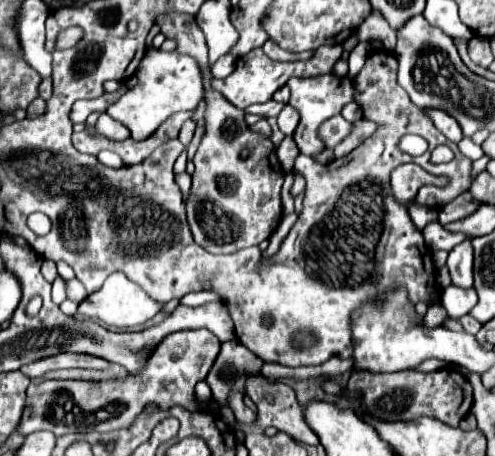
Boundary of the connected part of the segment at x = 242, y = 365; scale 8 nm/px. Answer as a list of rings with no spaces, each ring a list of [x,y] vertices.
[[[236,341],[222,343],[222,351],[218,353],[206,383],[212,389],[214,401],[220,405],[220,417],[228,425],[234,425],[234,413],[230,409],[228,397],[230,393],[246,395],[246,379],[250,375],[258,375],[264,361],[256,357],[246,345]]]

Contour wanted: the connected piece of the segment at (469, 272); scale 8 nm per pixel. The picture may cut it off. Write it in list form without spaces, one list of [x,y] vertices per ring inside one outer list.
[[[470,240],[457,245],[448,255],[448,269],[452,283],[458,287],[473,287],[474,284],[474,252]]]

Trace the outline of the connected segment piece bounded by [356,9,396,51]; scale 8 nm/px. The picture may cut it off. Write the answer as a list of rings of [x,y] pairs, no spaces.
[[[374,9],[370,11],[370,17],[358,27],[356,35],[358,35],[358,43],[376,39],[376,41],[382,41],[382,45],[386,45],[388,51],[392,51],[396,45],[394,31],[390,31],[386,21],[382,21],[382,17],[378,17],[378,13],[374,13]]]

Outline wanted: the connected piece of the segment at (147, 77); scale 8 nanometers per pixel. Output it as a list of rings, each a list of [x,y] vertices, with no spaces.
[[[156,47],[148,49],[144,59],[140,61],[136,77],[138,77],[136,87],[128,89],[114,105],[106,109],[106,113],[112,119],[120,121],[130,129],[134,141],[146,139],[170,115],[178,111],[192,111],[204,97],[202,67],[198,65],[198,61],[194,61],[194,57],[180,51],[162,51]]]

